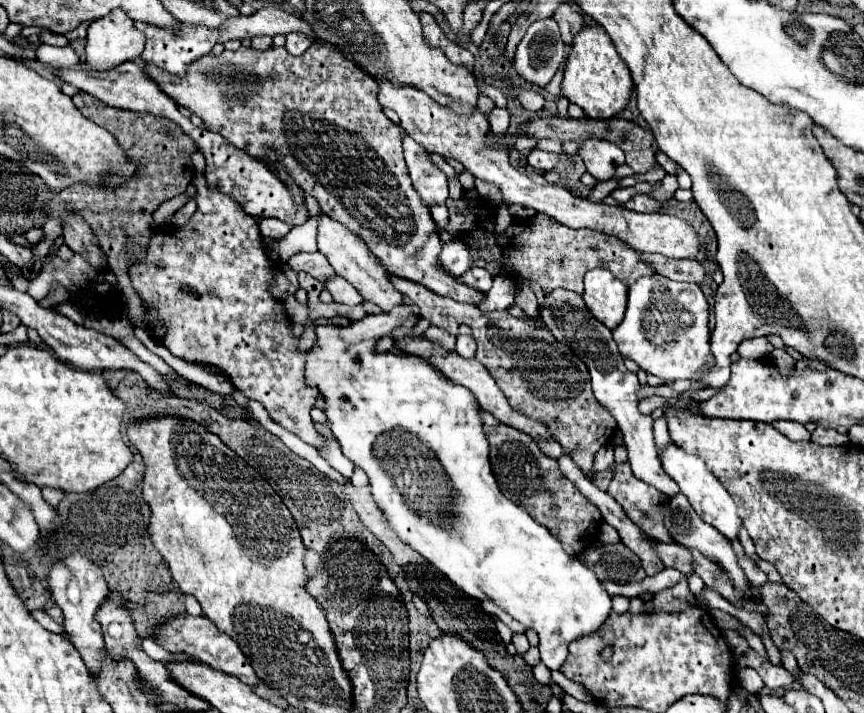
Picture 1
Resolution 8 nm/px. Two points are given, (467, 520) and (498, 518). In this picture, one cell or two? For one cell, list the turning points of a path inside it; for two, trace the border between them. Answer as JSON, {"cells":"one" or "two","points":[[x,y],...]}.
{"cells":"one","points":[[483,520]]}

